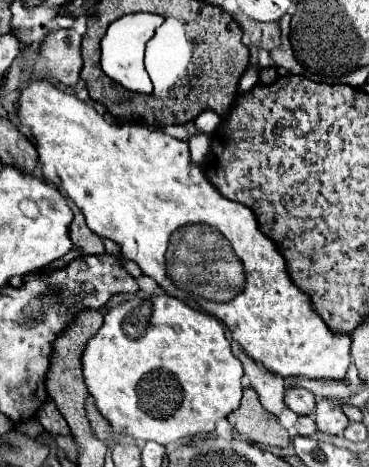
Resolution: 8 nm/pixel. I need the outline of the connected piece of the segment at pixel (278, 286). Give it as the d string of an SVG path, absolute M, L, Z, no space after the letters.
M29 79L29 81L27 81L27 87L21 89L21 95L19 95L19 99L17 99L17 119L19 119L19 129L23 129L23 135L27 135L27 139L29 139L29 141L37 147L37 151L39 151L39 161L41 161L41 165L43 165L43 177L45 177L45 181L47 181L47 183L53 183L55 187L59 187L59 191L63 191L63 193L65 193L65 195L83 211L85 221L87 221L87 227L89 227L93 233L97 233L97 235L103 237L103 239L115 241L115 243L119 245L123 257L135 261L135 263L139 265L141 273L153 277L153 279L157 281L157 285L159 285L165 293L175 295L175 289L177 289L175 283L167 277L167 261L163 259L163 257L165 257L165 251L167 251L167 239L169 239L169 235L171 235L175 229L183 227L183 225L193 225L193 223L211 225L211 227L215 227L217 231L221 231L221 233L231 241L233 251L239 255L239 259L243 259L243 271L247 271L247 287L243 287L243 291L241 291L235 299L231 299L231 303L211 303L211 309L203 309L203 311L215 315L221 323L225 323L225 325L229 327L229 331L231 331L231 337L241 345L241 349L247 351L255 361L259 361L259 363L261 363L267 371L271 371L273 375L279 375L279 377L305 377L305 379L343 379L343 377L345 377L345 373L347 373L347 369L349 369L349 365L351 365L351 353L349 353L351 337L349 337L349 335L333 333L333 331L323 323L323 319L313 311L309 297L307 297L303 291L295 289L293 283L289 281L289 275L287 275L287 271L285 271L285 259L279 255L275 243L259 231L259 225L257 225L255 215L253 215L245 205L239 205L239 203L235 203L235 201L225 199L225 197L207 181L207 177L203 175L201 167L197 167L197 165L193 165L193 163L189 161L189 147L187 147L185 141L179 141L179 139L175 139L175 137L163 133L161 129L149 129L149 127L133 125L133 123L115 123L115 121L111 121L111 119L105 119L101 113L97 113L97 109L95 109L93 105L87 105L87 103L79 101L79 99L77 99L75 95L71 95L71 93L63 93L61 89L57 89L57 87L55 87L51 81L47 81L47 79Z

